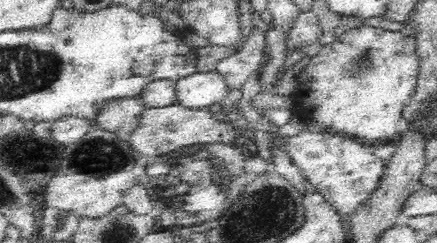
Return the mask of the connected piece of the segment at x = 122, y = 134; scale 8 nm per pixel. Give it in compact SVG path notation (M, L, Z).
M138 97L110 99L103 104L93 121L100 130L111 132L116 134L119 139L126 140L129 132L135 126L136 117L143 110Z

